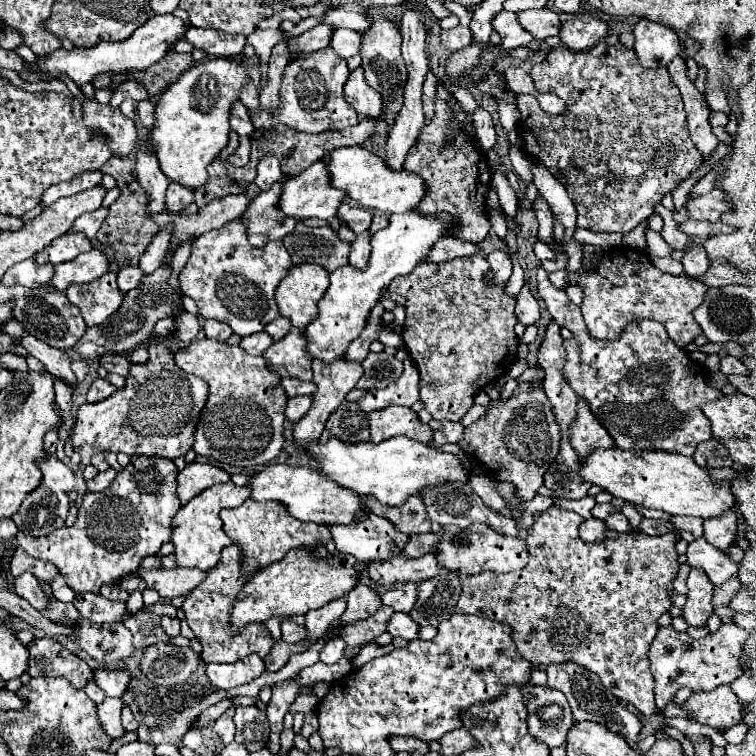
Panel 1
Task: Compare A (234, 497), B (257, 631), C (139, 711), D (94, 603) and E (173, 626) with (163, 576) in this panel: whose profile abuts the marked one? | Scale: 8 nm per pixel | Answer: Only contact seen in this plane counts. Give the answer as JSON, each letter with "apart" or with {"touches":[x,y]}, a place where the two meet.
{"A":{"touches":[192,567]},"B":{"touches":[198,584]},"C":"apart","D":"apart","E":"apart"}

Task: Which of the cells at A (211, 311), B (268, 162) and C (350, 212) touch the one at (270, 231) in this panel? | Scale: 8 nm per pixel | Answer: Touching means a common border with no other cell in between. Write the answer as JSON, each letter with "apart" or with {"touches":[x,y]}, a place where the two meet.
{"A":{"touches":[252,244]},"B":{"touches":[272,184]},"C":"apart"}

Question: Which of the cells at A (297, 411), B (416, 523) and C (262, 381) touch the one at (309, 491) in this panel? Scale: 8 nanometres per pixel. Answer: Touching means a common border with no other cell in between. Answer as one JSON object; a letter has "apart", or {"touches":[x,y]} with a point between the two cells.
{"A":"apart","B":{"touches":[366,506]},"C":{"touches":[264,465]}}

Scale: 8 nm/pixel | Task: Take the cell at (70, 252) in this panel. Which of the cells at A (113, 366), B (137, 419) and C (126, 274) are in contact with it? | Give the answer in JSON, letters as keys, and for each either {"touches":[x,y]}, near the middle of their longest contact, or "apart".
{"A":"apart","B":"apart","C":"apart"}

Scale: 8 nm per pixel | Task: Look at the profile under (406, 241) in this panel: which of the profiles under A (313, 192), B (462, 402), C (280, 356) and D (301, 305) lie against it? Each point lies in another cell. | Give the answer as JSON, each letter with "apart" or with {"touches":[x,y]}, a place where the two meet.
{"A":"apart","B":{"touches":[407,273]},"C":{"touches":[306,345]},"D":{"touches":[319,300]}}

